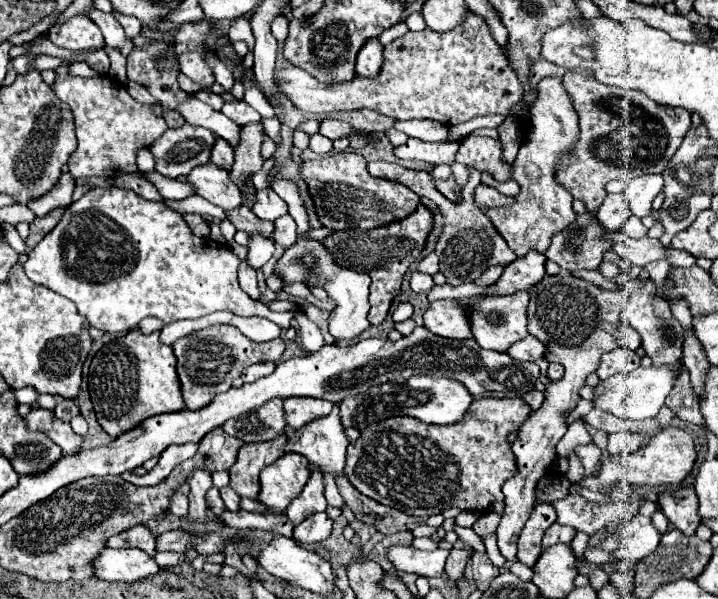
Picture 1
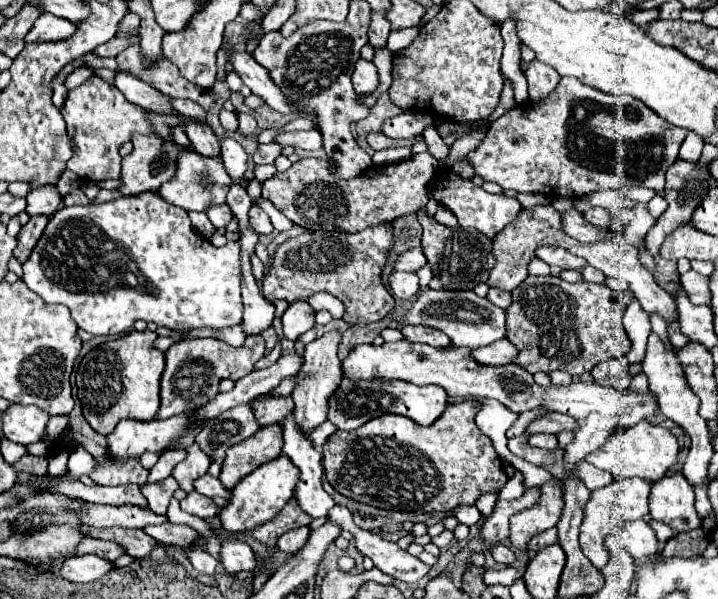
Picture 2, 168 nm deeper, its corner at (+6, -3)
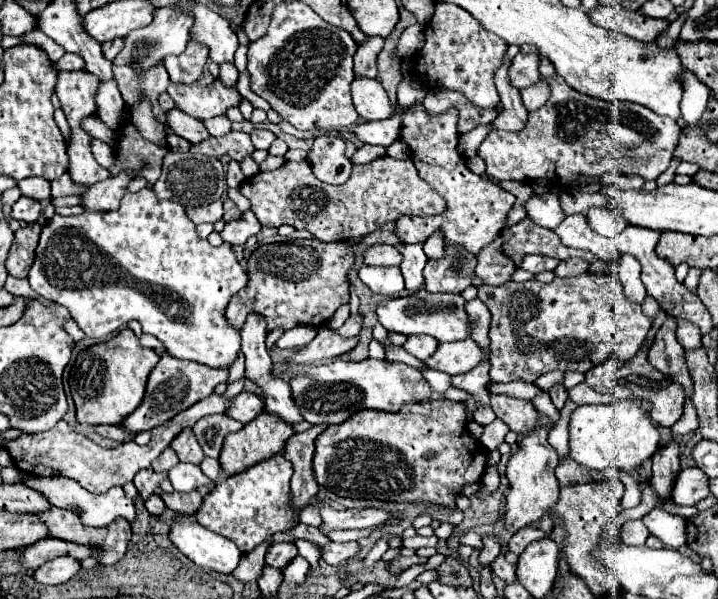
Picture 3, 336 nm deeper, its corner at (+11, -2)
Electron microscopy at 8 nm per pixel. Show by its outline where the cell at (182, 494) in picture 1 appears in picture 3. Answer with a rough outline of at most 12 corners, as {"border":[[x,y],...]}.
{"border":[[141,470],[135,484],[141,500],[147,500],[159,488],[165,472]]}

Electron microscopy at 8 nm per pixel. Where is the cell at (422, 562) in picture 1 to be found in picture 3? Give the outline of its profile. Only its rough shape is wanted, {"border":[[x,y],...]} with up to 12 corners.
{"border":[[359,542],[323,546],[327,564],[347,562],[361,552]]}

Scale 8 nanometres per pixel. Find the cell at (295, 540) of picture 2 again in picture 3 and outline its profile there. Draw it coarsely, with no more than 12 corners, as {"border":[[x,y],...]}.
{"border":[[293,542],[271,544],[265,562],[281,570],[297,556]]}

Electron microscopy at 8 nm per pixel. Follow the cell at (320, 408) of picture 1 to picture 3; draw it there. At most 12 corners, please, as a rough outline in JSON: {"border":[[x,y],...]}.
{"border":[[251,392],[235,396],[229,416],[249,424],[265,410],[265,400]]}

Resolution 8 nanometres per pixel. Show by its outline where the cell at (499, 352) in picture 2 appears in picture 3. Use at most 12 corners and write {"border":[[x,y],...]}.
{"border":[[473,340],[439,344],[425,364],[457,376],[489,360]]}

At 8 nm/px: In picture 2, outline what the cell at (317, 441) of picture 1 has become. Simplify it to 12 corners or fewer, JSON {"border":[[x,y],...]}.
{"border":[[342,333],[304,351],[292,399],[306,435],[326,421],[326,399],[342,379]]}

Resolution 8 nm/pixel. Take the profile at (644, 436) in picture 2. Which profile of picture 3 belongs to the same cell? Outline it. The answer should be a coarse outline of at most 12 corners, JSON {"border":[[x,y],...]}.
{"border":[[633,400],[579,406],[569,454],[633,472],[661,448]]}

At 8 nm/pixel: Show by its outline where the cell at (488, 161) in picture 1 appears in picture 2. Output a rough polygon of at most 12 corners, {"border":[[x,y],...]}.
{"border":[[562,77],[468,153],[484,181],[662,191],[686,129]]}

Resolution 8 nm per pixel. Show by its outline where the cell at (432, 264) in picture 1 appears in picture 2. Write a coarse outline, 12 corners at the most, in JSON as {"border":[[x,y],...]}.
{"border":[[422,247],[404,251],[396,271],[418,271],[426,265]]}

